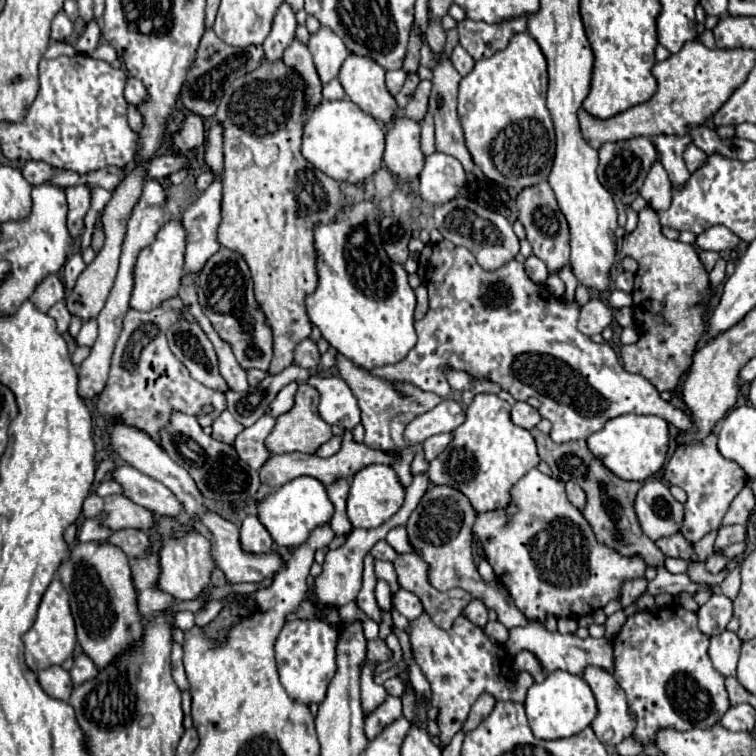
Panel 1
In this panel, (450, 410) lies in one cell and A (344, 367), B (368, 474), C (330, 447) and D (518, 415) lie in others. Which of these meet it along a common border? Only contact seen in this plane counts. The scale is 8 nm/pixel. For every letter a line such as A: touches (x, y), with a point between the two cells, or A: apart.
A: touches (412, 419)
B: apart
C: apart
D: apart

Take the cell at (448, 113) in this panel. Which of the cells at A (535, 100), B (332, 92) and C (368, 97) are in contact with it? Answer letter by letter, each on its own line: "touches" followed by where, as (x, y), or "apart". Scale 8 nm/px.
A: touches (462, 127)
B: apart
C: apart

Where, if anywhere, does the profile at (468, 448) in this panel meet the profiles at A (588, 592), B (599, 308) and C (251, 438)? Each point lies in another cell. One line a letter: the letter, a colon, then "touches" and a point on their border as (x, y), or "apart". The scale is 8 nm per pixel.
A: touches (517, 481)
B: apart
C: apart

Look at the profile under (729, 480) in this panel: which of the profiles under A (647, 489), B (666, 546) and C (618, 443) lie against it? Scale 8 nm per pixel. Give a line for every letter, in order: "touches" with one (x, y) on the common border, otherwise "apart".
A: touches (683, 517)
B: touches (685, 538)
C: touches (666, 461)

